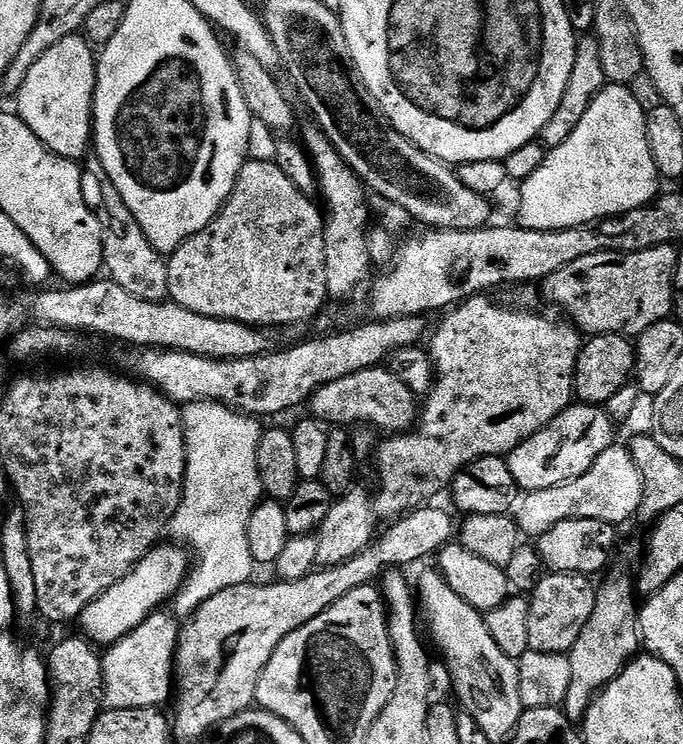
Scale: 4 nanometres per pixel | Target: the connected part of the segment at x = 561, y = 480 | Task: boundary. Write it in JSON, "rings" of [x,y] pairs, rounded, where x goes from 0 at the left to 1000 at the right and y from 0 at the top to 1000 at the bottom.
{"rings":[[[854,540],[839,542],[829,552],[816,559],[799,571],[794,578],[783,581],[776,589],[766,591],[751,608],[742,609],[741,617],[747,626],[747,637],[753,637],[753,648],[767,661],[782,659],[805,659],[805,653],[817,653],[858,637],[864,626],[903,590],[902,575],[895,559],[890,556],[889,547]]]}

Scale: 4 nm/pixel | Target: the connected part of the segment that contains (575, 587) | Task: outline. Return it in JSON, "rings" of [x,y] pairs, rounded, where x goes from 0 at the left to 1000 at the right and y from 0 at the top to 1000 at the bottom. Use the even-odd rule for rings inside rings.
{"rings":[[[839,769],[792,773],[788,788],[776,798],[776,872],[794,879],[824,882],[846,863],[846,852],[870,825],[874,786],[862,776]]]}

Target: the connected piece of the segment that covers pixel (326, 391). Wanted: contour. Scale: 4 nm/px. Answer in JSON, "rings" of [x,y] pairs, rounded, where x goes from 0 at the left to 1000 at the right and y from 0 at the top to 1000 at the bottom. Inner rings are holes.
{"rings":[[[567,492],[524,497],[518,503],[507,503],[507,508],[495,508],[495,513],[477,513],[457,531],[454,547],[461,563],[482,571],[515,573],[510,570],[529,565],[533,569],[529,571],[546,577],[564,575],[564,582],[568,583],[592,583],[608,577],[618,552],[611,528],[603,527],[600,519],[589,513],[589,508],[577,504]]]}

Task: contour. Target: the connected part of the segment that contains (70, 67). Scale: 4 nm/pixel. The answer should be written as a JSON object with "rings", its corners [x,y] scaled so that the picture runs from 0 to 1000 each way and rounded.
{"rings":[[[122,47],[91,51],[91,56],[73,62],[73,67],[44,89],[38,110],[32,110],[20,130],[29,161],[50,175],[53,184],[81,210],[94,215],[122,216],[138,194],[135,137],[141,133],[142,79],[136,60]]]}

